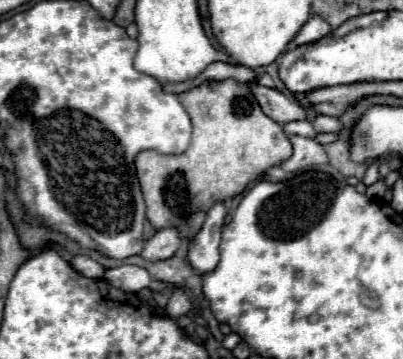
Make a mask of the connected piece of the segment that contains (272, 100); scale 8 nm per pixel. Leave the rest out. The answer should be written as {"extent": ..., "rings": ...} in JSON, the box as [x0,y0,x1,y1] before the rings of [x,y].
{"extent":[248,84,306,124],"rings":[[[248,84],[248,86],[250,86],[250,92],[254,94],[254,98],[258,100],[258,104],[262,106],[264,114],[268,114],[278,124],[306,118],[306,110],[300,104],[288,100],[282,92],[262,86],[262,84]]]}

